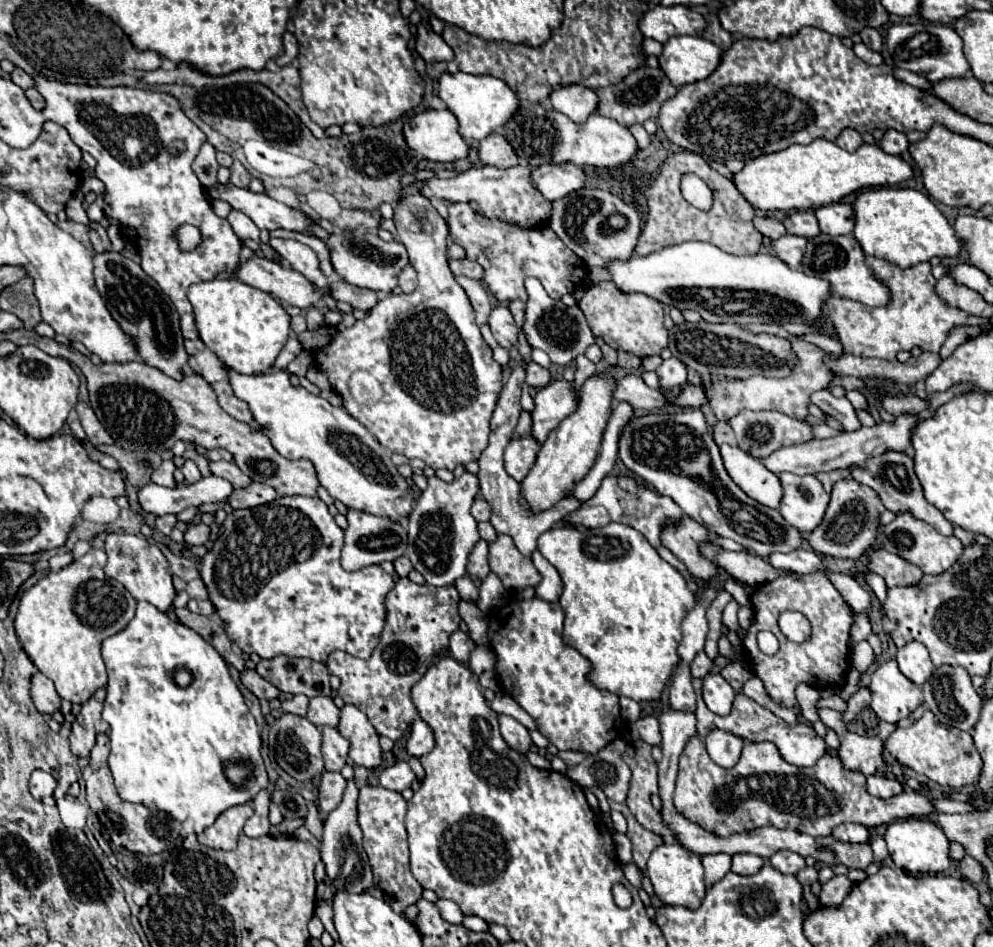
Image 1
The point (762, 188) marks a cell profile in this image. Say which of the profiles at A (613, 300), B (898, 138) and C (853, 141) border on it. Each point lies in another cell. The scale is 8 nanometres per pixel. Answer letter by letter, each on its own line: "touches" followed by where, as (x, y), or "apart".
A: apart
B: touches (887, 151)
C: touches (845, 149)

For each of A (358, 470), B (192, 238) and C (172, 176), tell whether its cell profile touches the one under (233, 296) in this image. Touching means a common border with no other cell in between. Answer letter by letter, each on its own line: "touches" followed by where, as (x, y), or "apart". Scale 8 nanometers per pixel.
A: touches (246, 374)
B: apart
C: touches (191, 303)

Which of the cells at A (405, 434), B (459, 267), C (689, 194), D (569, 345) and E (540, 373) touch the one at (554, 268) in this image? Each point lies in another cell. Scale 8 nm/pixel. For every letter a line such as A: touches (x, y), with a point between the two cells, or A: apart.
A: touches (449, 231)
B: touches (479, 264)
C: apart
D: touches (541, 286)
E: apart

